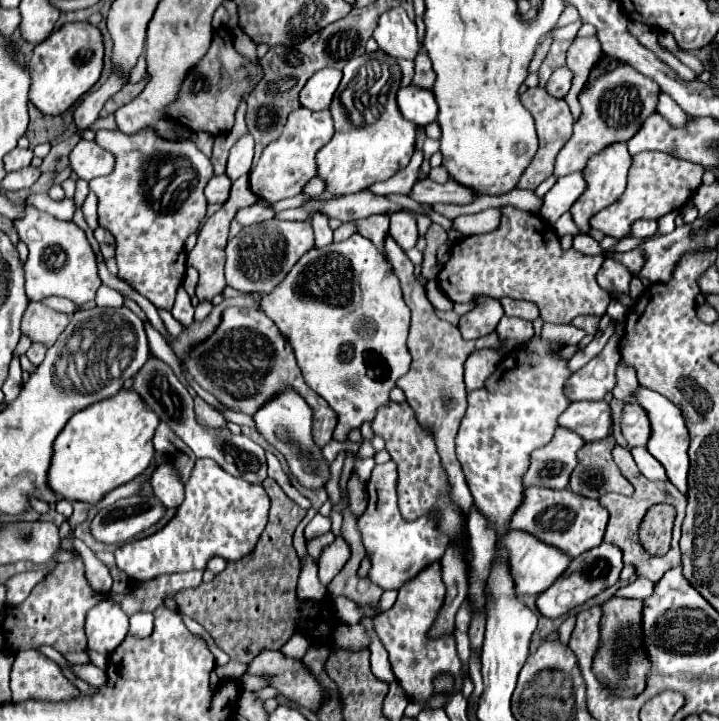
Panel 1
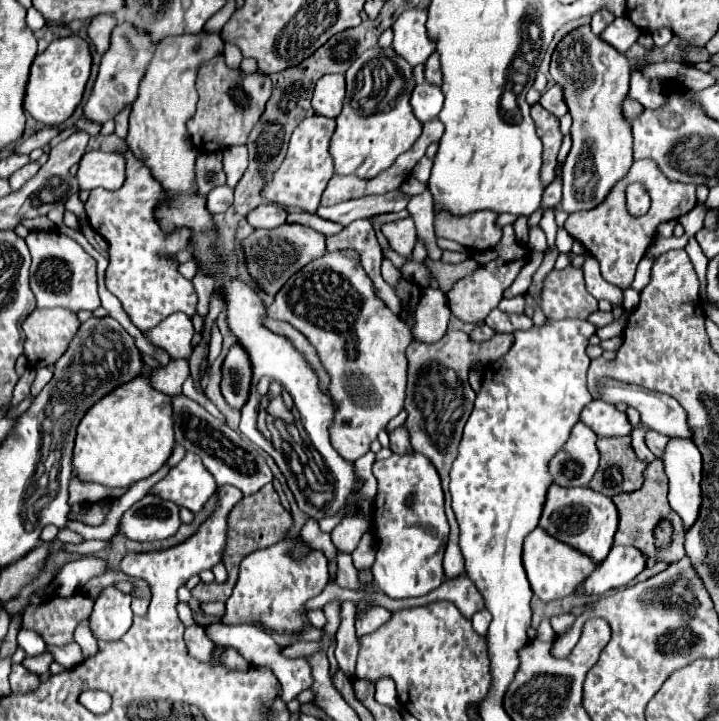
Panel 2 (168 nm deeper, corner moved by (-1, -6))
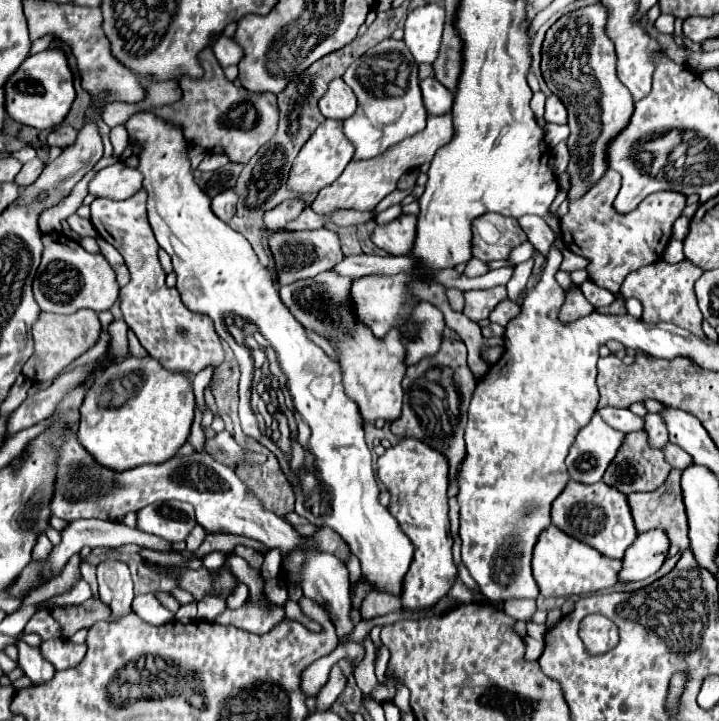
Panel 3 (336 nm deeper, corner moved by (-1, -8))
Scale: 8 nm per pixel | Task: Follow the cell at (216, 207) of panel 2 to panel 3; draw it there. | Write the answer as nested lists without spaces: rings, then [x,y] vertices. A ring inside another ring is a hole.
[[[233,189],[225,191],[225,193],[219,193],[217,197],[213,197],[211,201],[211,209],[213,213],[221,219],[221,221],[229,221],[235,213],[235,205],[237,205],[237,195]]]

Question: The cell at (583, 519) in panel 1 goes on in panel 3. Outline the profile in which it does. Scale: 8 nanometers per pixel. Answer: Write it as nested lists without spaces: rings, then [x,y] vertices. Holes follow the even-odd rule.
[[[569,481],[567,487],[561,491],[561,495],[553,501],[551,509],[551,523],[559,527],[569,537],[597,549],[605,557],[621,559],[625,549],[635,541],[635,525],[629,513],[627,497],[617,491],[615,487],[605,485],[603,481],[593,485],[583,485]]]

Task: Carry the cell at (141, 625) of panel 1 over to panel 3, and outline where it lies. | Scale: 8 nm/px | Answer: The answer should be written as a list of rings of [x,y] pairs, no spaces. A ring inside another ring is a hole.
[[[147,593],[147,595],[137,595],[133,599],[133,611],[147,623],[151,625],[163,625],[173,621],[173,613],[169,609],[165,609],[155,595]]]

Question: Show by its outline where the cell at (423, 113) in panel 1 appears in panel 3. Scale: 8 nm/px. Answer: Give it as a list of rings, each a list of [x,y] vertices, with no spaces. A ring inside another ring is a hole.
[[[427,77],[421,81],[421,93],[423,93],[423,105],[429,115],[445,115],[451,111],[453,105],[453,93],[445,89],[435,77]]]

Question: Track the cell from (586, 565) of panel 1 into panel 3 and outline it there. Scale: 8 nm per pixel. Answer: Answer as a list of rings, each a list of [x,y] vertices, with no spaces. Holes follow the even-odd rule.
[[[661,529],[641,533],[633,545],[625,551],[619,581],[643,581],[651,577],[665,561],[669,541]]]

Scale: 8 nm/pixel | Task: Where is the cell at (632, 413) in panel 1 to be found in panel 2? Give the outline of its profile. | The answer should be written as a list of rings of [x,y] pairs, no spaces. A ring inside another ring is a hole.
[[[647,431],[647,437],[645,437],[645,443],[649,443],[649,449],[655,453],[655,457],[661,457],[667,443],[669,443],[669,437],[657,433],[657,431]]]

